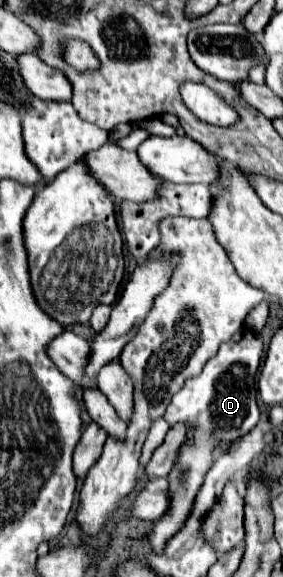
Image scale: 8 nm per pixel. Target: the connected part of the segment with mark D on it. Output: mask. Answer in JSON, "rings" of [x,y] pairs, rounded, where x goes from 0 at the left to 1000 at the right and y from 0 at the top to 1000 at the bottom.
{"rings":[[[859,567],[823,588],[781,594],[767,615],[724,629],[710,650],[661,657],[654,667],[611,685],[583,712],[583,730],[597,740],[618,733],[654,733],[661,764],[640,771],[633,792],[590,823],[597,882],[555,903],[541,903],[541,913],[519,920],[541,958],[576,958],[590,938],[654,913],[689,875],[696,851],[710,847],[724,823],[760,799],[760,782],[802,768],[837,764],[915,733],[915,705],[901,695],[901,646],[922,629],[922,608],[929,591],[915,577]]]}

